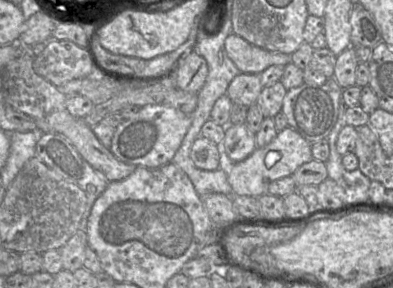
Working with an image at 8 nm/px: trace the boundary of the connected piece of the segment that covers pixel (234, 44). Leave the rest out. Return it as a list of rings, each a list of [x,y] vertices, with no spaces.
[[[234,33],[225,39],[224,47],[242,73],[260,74],[272,65],[286,66],[291,63],[291,55],[259,48]]]

